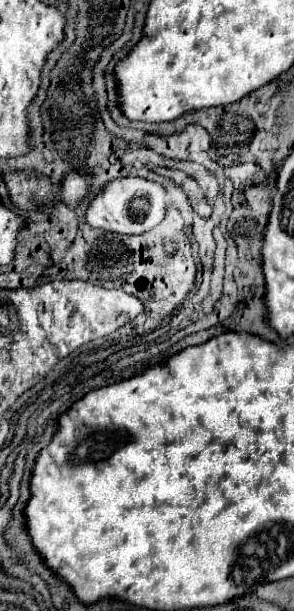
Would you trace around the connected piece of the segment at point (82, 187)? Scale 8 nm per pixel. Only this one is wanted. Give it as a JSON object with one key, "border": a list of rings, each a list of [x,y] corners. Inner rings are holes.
{"border":[[[72,171],[62,177],[60,185],[60,199],[68,205],[76,205],[86,199],[90,193],[90,183],[92,183],[92,173],[80,173]]]}

